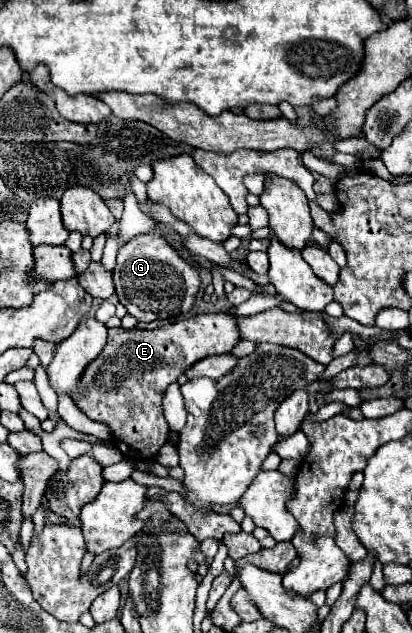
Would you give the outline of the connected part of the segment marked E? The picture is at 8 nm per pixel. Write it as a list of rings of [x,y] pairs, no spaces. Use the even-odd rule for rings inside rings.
[[[201,314],[155,330],[109,328],[103,352],[87,366],[87,370],[81,376],[79,392],[75,394],[75,404],[91,420],[103,422],[113,430],[115,446],[127,460],[151,460],[157,456],[159,448],[169,440],[169,426],[161,406],[165,388],[177,382],[177,376],[181,376],[193,362],[213,354],[229,354],[233,346],[239,342],[239,338],[241,336],[237,334],[237,322],[233,322],[233,316],[229,314]]]

